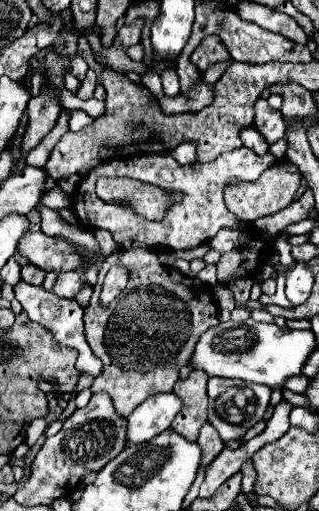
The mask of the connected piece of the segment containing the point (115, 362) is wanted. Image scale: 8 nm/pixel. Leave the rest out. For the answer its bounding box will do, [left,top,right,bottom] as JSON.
[85,246,219,418]

